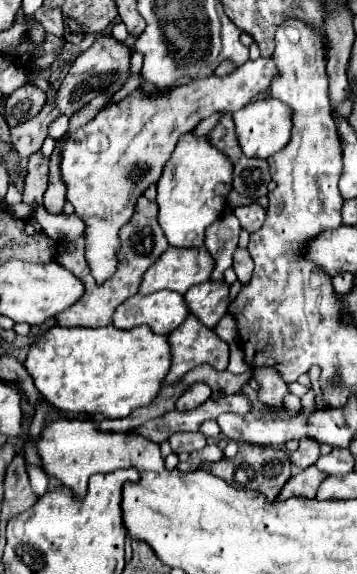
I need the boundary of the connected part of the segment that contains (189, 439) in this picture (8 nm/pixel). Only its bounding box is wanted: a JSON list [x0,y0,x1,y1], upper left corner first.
[170,433,206,453]

